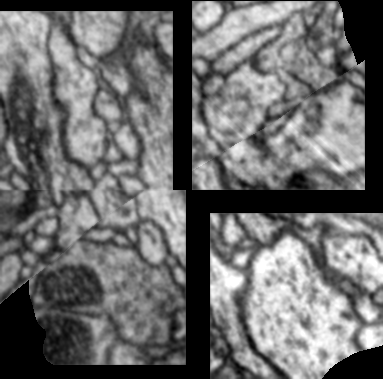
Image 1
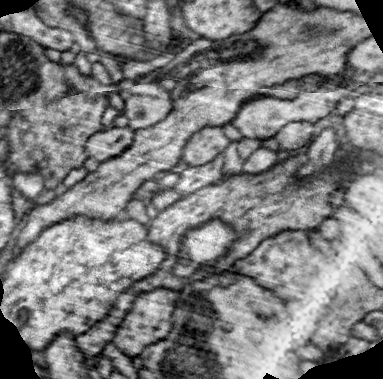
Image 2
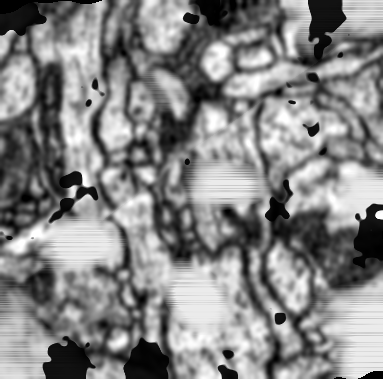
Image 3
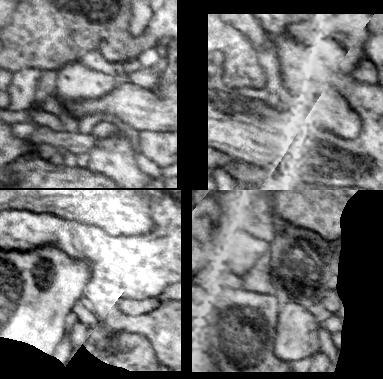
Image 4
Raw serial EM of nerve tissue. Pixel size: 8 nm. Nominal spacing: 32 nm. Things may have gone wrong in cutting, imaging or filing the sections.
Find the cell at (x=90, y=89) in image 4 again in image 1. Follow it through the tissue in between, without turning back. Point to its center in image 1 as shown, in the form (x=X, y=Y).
(x=151, y=243)

